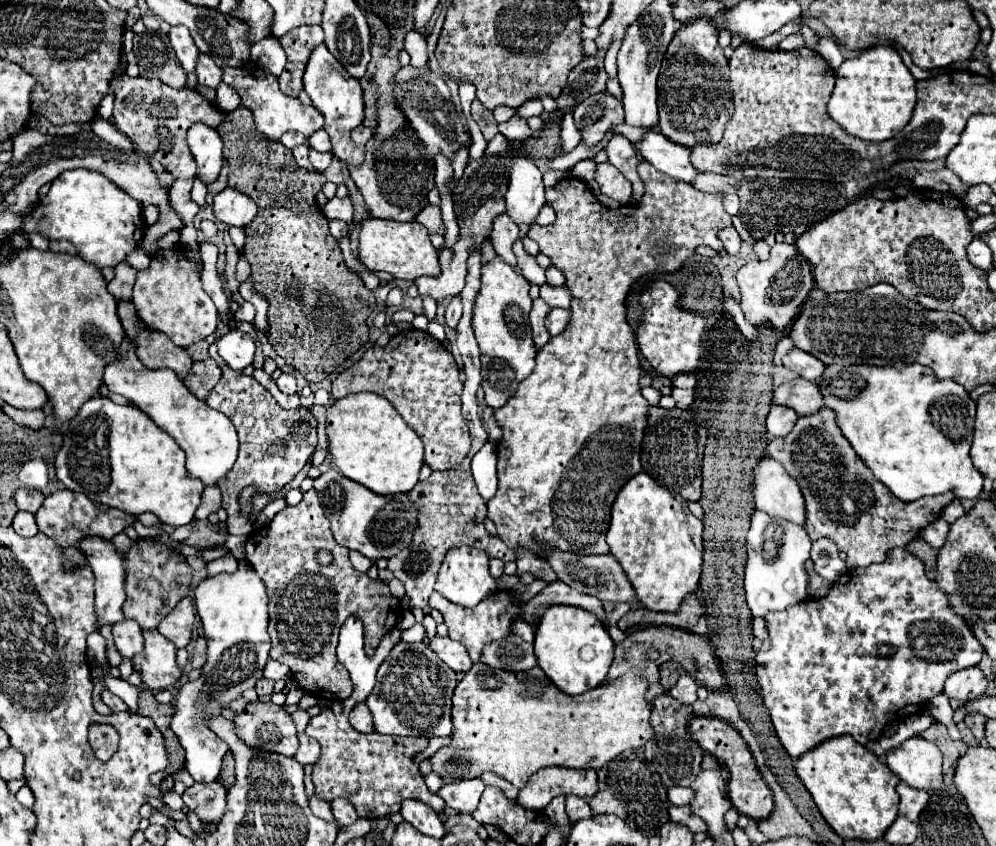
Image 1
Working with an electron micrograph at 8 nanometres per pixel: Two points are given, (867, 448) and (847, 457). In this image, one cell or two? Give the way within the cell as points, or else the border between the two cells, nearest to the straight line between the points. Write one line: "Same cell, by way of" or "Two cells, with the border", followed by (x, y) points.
Two cells, with the border (826, 407), (835, 412), (835, 420), (838, 422), (843, 436), (851, 443), (859, 458), (863, 460), (871, 469), (871, 472), (895, 496)

